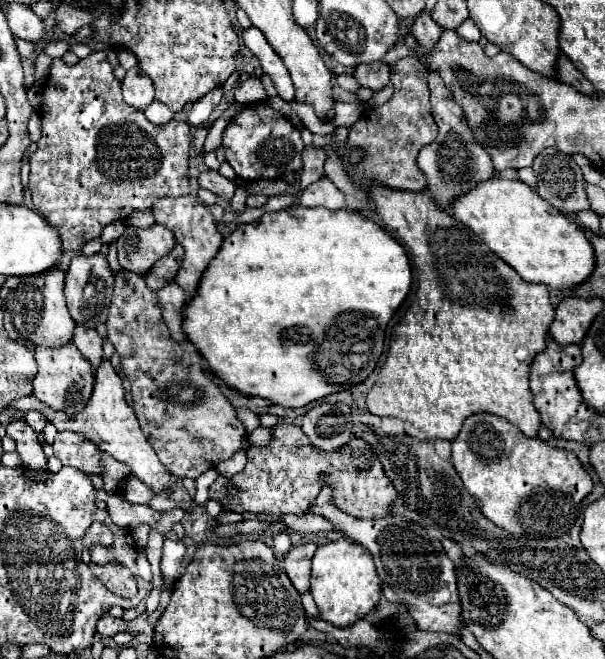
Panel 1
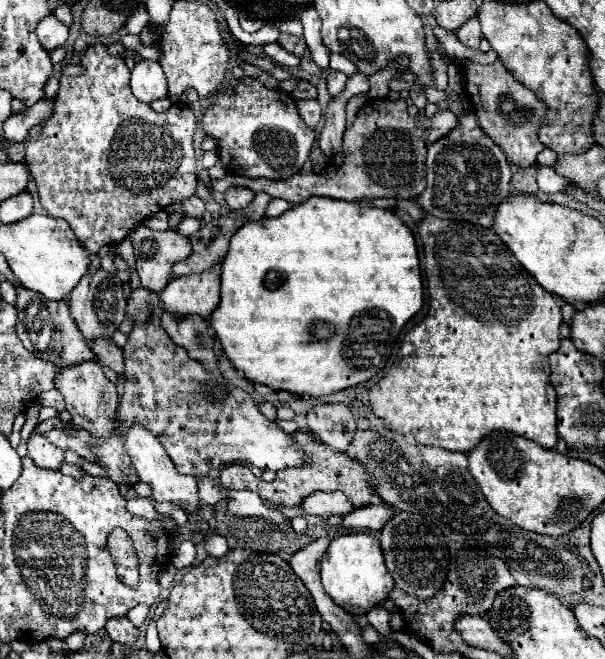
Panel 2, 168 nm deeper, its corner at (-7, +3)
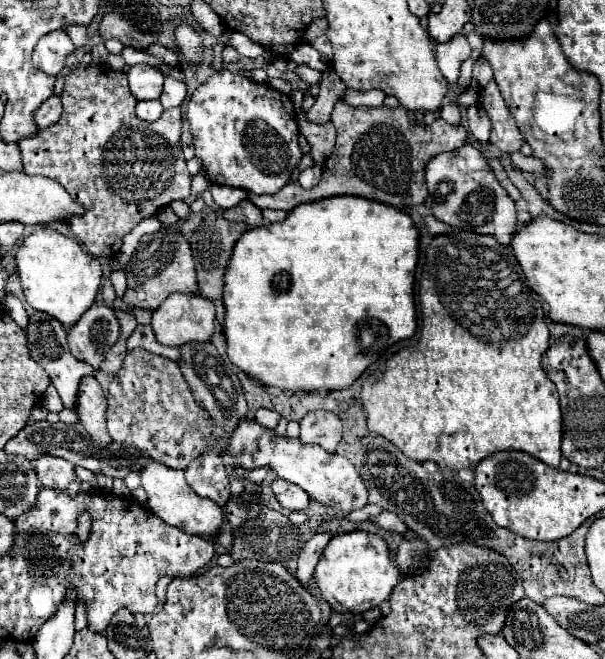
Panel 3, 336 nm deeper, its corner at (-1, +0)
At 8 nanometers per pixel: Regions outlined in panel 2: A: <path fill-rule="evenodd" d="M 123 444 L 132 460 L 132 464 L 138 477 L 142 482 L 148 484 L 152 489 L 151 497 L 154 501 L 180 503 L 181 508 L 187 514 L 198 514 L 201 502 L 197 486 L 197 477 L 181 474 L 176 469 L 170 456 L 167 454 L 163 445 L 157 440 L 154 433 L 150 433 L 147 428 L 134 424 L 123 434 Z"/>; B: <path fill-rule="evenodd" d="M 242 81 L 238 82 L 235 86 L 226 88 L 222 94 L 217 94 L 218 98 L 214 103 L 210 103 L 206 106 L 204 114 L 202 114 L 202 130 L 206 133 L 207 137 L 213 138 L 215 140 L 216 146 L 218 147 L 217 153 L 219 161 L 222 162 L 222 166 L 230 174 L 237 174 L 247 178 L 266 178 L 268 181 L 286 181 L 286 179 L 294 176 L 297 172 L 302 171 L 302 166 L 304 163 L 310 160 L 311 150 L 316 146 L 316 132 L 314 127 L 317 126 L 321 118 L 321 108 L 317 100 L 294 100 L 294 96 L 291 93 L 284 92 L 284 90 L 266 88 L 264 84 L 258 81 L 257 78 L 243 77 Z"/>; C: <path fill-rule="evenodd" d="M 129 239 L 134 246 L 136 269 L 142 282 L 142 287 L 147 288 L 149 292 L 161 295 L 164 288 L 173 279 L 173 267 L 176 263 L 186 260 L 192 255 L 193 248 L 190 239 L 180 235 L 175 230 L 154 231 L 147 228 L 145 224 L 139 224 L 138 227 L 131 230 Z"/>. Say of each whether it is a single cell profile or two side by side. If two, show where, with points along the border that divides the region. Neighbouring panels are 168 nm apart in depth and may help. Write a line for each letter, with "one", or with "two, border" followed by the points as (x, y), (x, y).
A: one
B: two, border (297, 101), (296, 107), (300, 118), (313, 129)
C: one

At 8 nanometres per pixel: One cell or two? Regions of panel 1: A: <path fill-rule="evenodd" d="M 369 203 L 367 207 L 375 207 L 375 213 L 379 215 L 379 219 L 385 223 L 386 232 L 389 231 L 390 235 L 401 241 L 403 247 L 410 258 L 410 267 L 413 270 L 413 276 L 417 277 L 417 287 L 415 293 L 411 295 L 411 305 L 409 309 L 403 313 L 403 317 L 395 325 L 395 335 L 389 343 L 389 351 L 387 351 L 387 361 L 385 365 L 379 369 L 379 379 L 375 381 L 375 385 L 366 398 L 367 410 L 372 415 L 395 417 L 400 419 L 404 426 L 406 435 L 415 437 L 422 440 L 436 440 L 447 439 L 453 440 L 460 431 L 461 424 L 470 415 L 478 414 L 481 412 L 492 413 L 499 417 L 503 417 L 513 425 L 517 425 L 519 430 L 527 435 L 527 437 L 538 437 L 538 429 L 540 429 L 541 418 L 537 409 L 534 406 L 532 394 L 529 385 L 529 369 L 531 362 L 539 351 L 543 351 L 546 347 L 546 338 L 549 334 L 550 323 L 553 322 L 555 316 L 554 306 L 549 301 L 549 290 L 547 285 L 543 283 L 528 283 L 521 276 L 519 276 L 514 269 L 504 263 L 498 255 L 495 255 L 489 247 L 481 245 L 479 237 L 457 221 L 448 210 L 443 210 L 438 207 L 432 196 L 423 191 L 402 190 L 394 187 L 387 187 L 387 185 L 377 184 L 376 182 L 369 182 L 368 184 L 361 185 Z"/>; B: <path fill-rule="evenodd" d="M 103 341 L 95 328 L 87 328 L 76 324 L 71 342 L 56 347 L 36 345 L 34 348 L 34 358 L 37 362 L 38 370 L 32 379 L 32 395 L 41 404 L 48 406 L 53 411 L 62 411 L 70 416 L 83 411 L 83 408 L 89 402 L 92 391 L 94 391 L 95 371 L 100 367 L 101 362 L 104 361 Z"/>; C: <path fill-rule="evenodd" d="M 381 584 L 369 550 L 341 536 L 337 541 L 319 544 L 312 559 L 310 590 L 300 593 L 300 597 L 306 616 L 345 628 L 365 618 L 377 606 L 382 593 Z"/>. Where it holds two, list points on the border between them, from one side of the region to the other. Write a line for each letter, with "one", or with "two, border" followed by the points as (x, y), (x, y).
A: one
B: two, border (71, 342), (82, 356), (95, 370)
C: two, border (310, 590), (309, 592), (319, 617)

